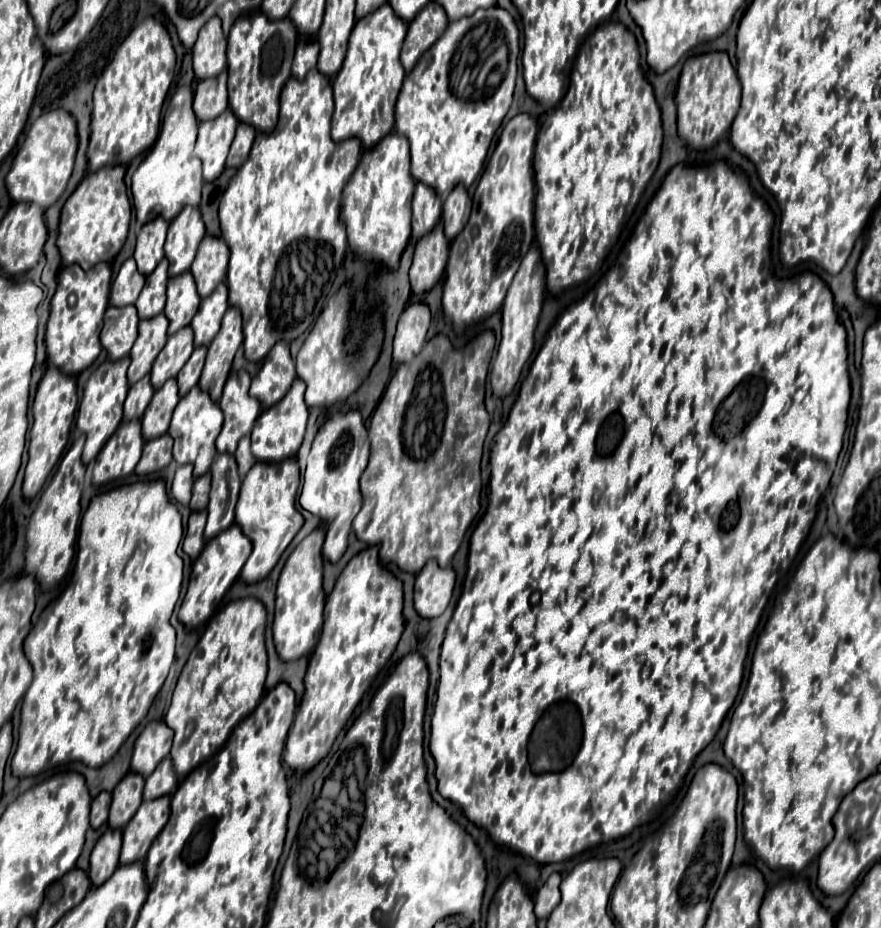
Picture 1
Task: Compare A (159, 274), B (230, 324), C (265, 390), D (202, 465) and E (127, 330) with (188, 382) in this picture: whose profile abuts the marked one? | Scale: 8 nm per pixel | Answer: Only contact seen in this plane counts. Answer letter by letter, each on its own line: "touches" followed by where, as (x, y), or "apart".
A: apart
B: touches (203, 365)
C: apart
D: touches (188, 390)
E: apart

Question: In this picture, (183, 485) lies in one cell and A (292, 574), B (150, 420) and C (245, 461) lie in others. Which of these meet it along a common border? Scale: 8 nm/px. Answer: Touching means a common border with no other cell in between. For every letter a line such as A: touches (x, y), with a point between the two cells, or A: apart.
A: apart
B: apart
C: apart

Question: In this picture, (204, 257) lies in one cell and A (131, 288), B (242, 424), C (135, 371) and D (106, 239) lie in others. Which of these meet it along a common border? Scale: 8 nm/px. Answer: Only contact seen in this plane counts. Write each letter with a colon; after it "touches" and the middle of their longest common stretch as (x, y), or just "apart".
A: apart
B: apart
C: apart
D: apart

